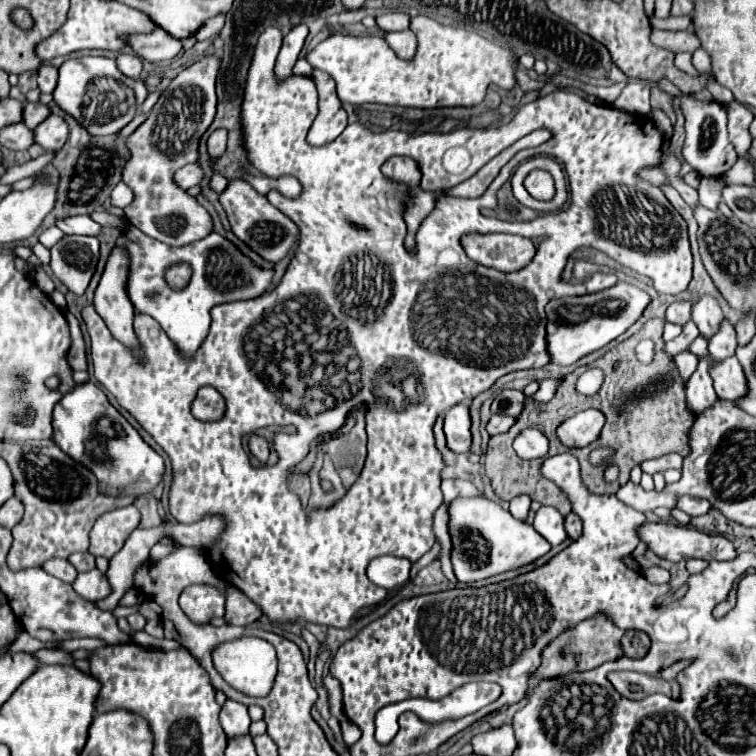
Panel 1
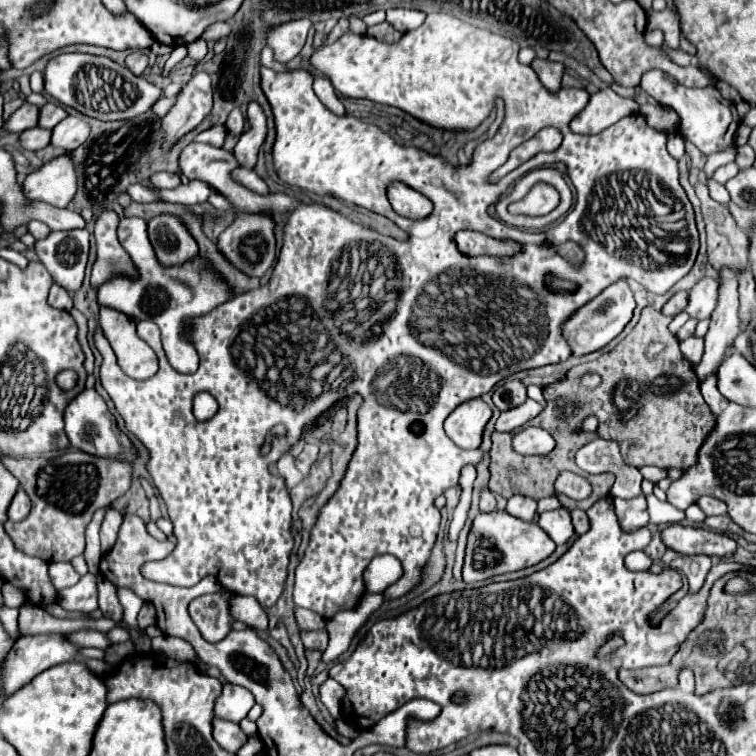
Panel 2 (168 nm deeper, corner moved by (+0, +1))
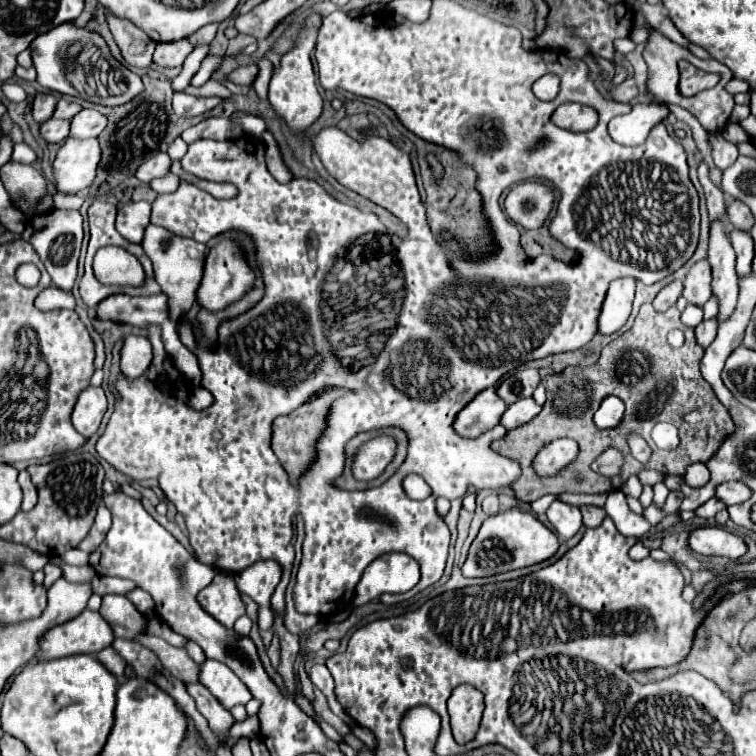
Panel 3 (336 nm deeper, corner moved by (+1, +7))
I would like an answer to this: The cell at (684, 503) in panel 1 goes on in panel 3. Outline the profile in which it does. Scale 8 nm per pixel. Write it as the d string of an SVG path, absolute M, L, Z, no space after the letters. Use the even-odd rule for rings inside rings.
M731 481L731 483L723 483L715 489L715 499L723 501L727 507L731 505L737 505L737 503L743 503L751 497L751 489L745 485L745 483L739 483L739 481Z

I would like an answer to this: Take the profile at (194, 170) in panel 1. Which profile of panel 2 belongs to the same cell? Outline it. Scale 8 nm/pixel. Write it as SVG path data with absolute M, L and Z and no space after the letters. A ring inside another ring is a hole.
M160 171L160 173L154 173L150 177L150 183L158 189L174 189L180 185L180 177L176 173L166 173L166 171Z

